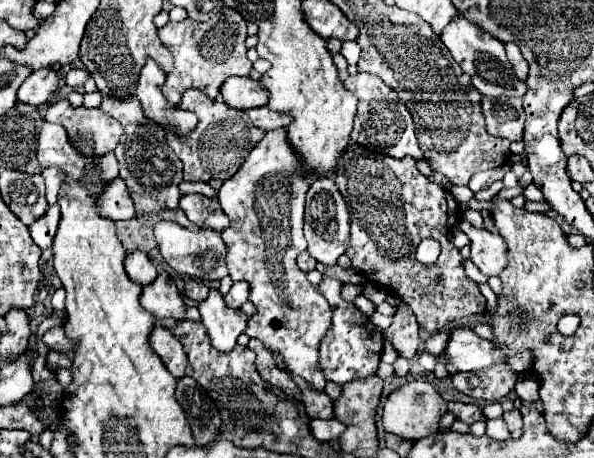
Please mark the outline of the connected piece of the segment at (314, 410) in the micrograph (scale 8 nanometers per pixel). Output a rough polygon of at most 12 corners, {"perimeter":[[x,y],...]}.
{"perimeter":[[292,377],[302,389],[310,419],[332,419],[332,399],[308,389],[302,377]]}

